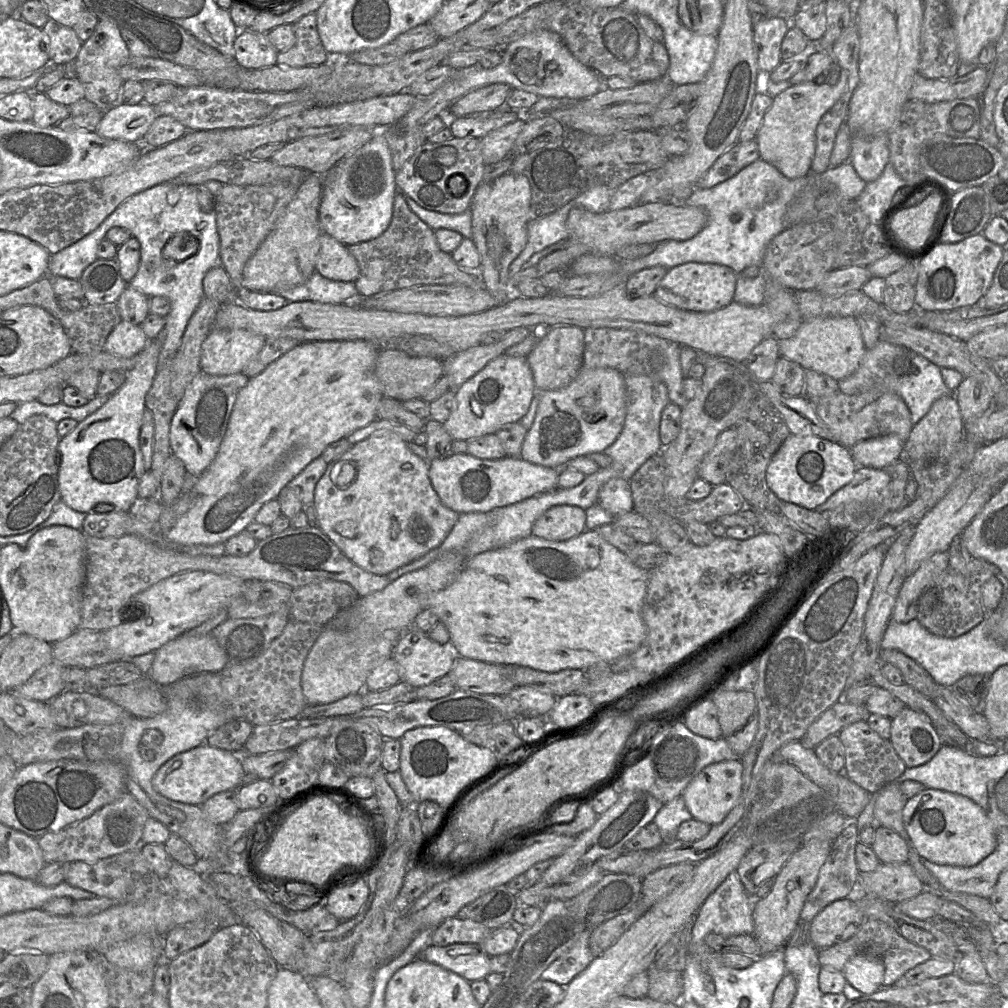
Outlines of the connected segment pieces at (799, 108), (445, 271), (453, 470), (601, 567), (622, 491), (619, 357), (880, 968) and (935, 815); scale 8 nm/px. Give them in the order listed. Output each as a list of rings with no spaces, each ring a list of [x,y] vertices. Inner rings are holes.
[[[833,62],[831,67],[815,82],[792,85],[774,97],[772,106],[765,113],[756,136],[760,158],[774,165],[789,179],[807,177],[811,173],[812,161],[816,149],[816,128],[823,115],[832,108],[844,93],[847,86],[847,71]]]
[[[399,190],[394,197],[388,228],[380,236],[348,245],[347,249],[359,266],[359,276],[354,284],[360,299],[417,285],[482,286],[479,273],[463,270],[455,263],[451,254],[440,249],[434,230],[411,211],[404,194]]]
[[[468,453],[452,454],[429,462],[429,478],[441,501],[463,514],[488,512],[557,488],[560,470],[537,465],[520,457],[482,459]]]
[[[585,530],[567,541],[554,542],[533,535],[499,549],[486,551],[468,558],[455,580],[445,589],[430,597],[427,608],[434,612],[450,634],[450,648],[463,658],[490,664],[523,666],[533,670],[557,673],[563,670],[585,669],[599,662],[613,661],[636,651],[646,637],[642,608],[646,598],[648,573],[629,561],[626,554],[605,541],[597,531]]]
[[[623,478],[610,479],[600,489],[597,504],[615,517],[633,511],[630,481]]]
[[[613,328],[584,329],[583,367],[612,368],[623,375],[647,376],[663,382],[668,390],[669,400],[683,408],[688,399],[683,392],[684,374],[680,365],[679,344],[658,336],[633,330]]]
[[[858,954],[847,962],[842,973],[864,995],[873,994],[883,987],[885,965],[877,955]]]
[[[926,788],[907,800],[903,824],[919,855],[940,865],[974,866],[997,846],[994,824],[986,812],[968,797],[957,793]]]

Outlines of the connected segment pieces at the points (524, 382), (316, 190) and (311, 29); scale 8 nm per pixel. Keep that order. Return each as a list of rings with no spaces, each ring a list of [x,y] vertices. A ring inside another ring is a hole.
[[[506,353],[489,362],[475,376],[455,390],[455,406],[444,423],[454,440],[470,440],[495,434],[508,423],[519,422],[528,412],[536,389],[526,357]]]
[[[308,174],[279,221],[248,260],[242,288],[255,292],[279,293],[300,285],[316,271],[322,229],[318,209],[322,195],[323,175]]]
[[[316,12],[309,13],[293,24],[296,42],[287,51],[280,51],[277,64],[289,67],[320,65],[330,61],[317,29]]]

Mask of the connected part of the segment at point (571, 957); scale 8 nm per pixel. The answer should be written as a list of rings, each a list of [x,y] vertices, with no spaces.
[[[589,929],[585,930],[567,953],[557,958],[543,971],[540,979],[566,987],[583,972],[595,959],[589,947],[590,934]]]

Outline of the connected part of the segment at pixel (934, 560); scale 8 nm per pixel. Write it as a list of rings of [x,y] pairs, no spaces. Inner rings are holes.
[[[937,552],[921,562],[915,572],[908,575],[896,599],[891,620],[908,623],[917,617],[918,600],[924,590],[949,569],[949,552]]]

